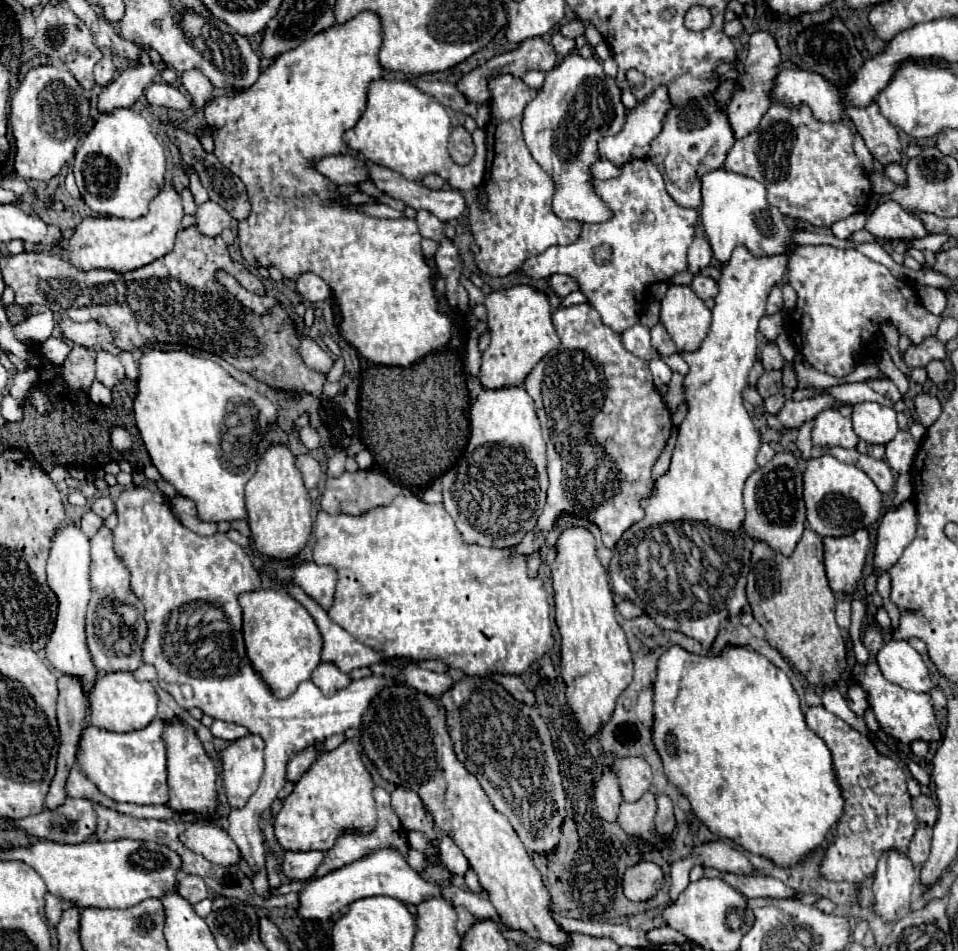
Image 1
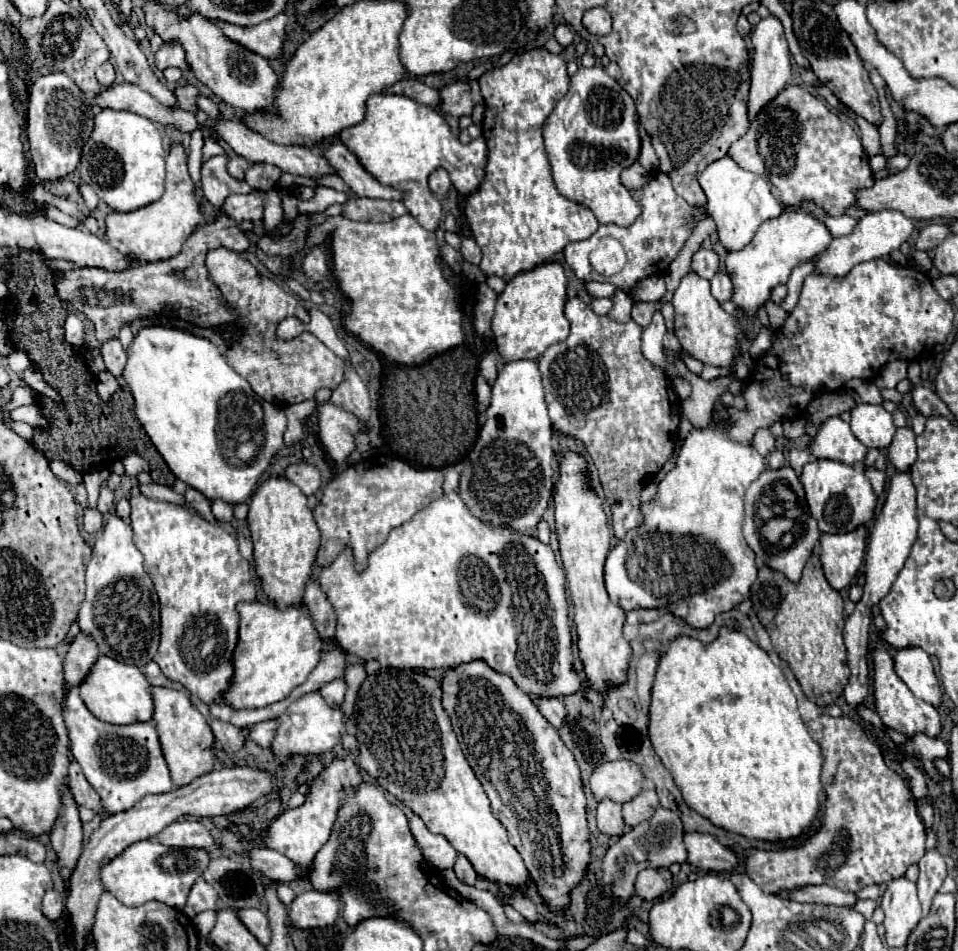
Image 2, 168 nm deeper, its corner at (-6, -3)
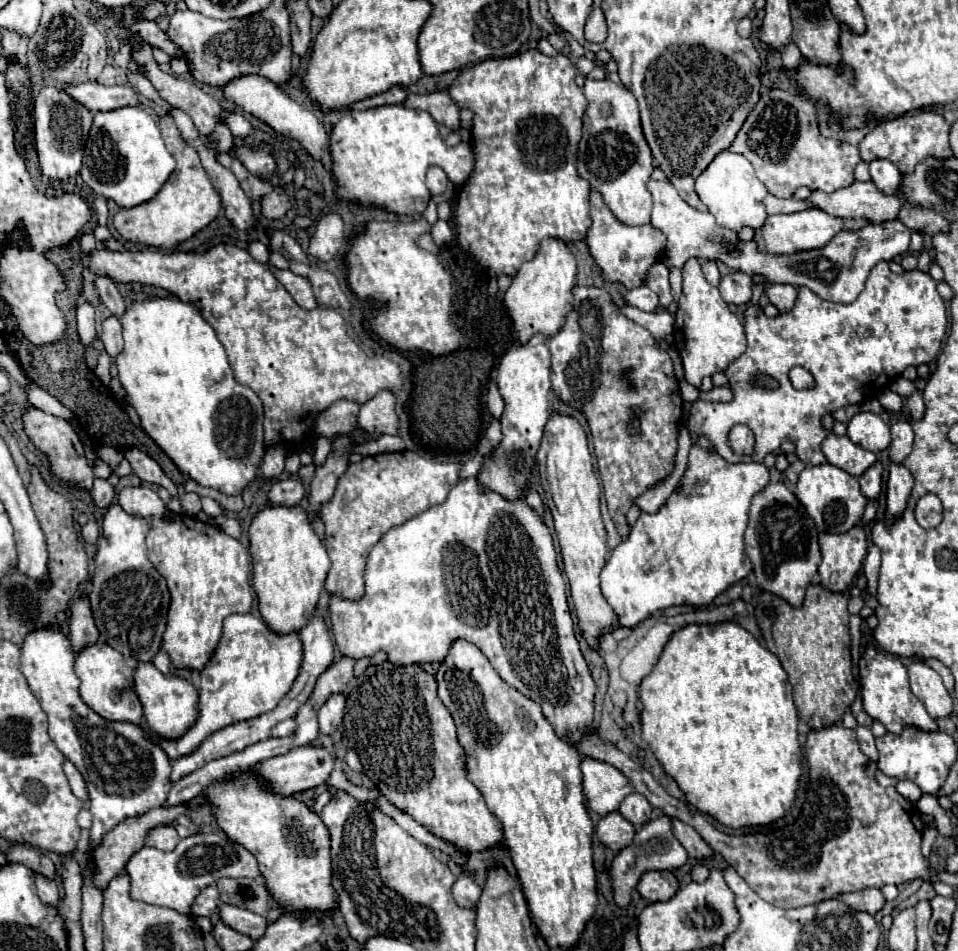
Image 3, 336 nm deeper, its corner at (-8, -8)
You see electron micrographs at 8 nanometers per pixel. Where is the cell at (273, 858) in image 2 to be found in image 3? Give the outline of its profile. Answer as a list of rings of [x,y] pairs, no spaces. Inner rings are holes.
[[[194,834],[182,838],[182,842],[172,852],[162,852],[150,846],[140,848],[126,864],[124,874],[130,876],[130,896],[146,904],[166,906],[182,914],[190,914],[194,898],[224,876],[246,876],[260,878],[260,866],[256,858],[240,844],[230,842],[220,834]]]

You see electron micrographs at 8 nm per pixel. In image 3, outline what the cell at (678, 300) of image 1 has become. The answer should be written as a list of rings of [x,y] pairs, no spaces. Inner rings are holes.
[[[690,258],[684,264],[682,278],[684,278],[684,288],[676,310],[674,346],[682,358],[684,380],[700,390],[700,382],[704,376],[712,376],[714,372],[724,372],[736,358],[742,356],[742,352],[746,350],[746,334],[742,322],[730,312],[718,288],[706,282],[696,258]]]

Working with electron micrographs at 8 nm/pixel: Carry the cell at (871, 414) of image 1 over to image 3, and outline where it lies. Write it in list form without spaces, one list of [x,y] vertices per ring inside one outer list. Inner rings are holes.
[[[860,412],[848,422],[848,438],[870,450],[870,452],[880,452],[890,446],[890,426],[872,412]]]

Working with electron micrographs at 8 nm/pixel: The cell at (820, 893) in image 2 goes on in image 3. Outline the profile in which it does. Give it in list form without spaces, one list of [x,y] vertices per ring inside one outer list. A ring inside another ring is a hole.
[[[864,888],[858,892],[848,892],[848,894],[836,894],[834,900],[840,900],[848,908],[856,912],[866,912],[866,914],[876,914],[884,906],[882,892],[878,888]]]

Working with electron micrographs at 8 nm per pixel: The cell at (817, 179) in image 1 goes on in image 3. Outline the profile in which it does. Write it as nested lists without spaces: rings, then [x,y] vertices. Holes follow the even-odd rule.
[[[778,88],[762,92],[758,104],[754,106],[742,130],[738,132],[734,144],[730,146],[730,152],[742,154],[754,166],[756,176],[768,188],[768,192],[778,198],[790,198],[798,186],[806,186],[810,190],[820,190],[820,192],[836,192],[840,188],[846,188],[854,182],[856,164],[862,162],[858,146],[852,146],[848,142],[838,142],[834,138],[826,138],[820,134],[816,108],[810,100],[806,100],[802,94],[792,94],[788,90],[778,90]]]

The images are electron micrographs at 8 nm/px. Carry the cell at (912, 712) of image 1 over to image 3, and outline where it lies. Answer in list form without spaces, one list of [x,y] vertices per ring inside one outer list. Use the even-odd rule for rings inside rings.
[[[868,648],[860,658],[860,684],[862,684],[862,702],[864,710],[874,718],[880,720],[888,732],[900,734],[904,728],[912,726],[922,732],[936,732],[936,720],[926,712],[924,704],[912,694],[908,684],[908,674],[900,658],[882,654],[876,648]]]

